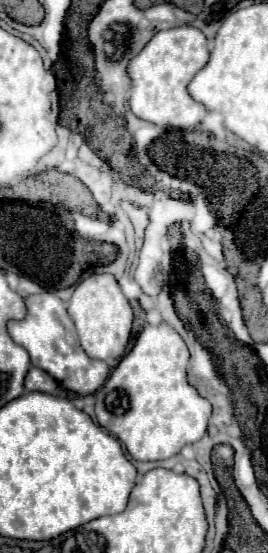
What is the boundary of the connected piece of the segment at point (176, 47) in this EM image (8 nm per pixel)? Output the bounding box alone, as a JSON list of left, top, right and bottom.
[128,26,210,128]

